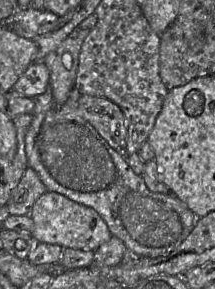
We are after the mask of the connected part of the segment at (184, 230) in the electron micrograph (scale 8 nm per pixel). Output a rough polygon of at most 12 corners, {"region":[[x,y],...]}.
{"region":[[34,98],[28,167],[91,207],[132,257],[169,255],[196,215],[154,193],[83,118]]}

